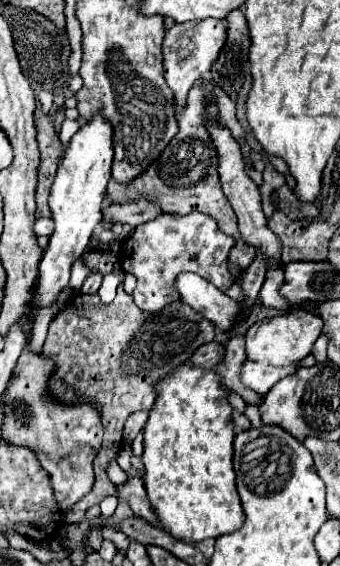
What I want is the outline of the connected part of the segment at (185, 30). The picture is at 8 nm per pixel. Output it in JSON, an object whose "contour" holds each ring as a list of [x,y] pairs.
{"contour":[[[215,19],[189,21],[183,25],[173,25],[163,39],[163,69],[165,81],[173,89],[173,99],[179,111],[187,105],[187,93],[197,79],[207,79],[211,73],[211,65],[217,61],[219,51],[223,49],[227,39],[227,23]]]}

